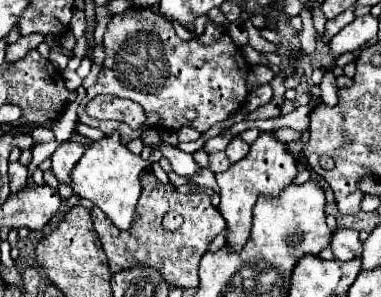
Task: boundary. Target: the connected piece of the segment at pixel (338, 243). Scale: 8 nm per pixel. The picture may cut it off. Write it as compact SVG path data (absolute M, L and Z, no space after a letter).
M342 229L342 231L334 231L332 233L330 249L336 255L336 259L340 259L340 261L352 261L352 259L360 257L360 249L364 249L364 245L360 241L358 231Z

